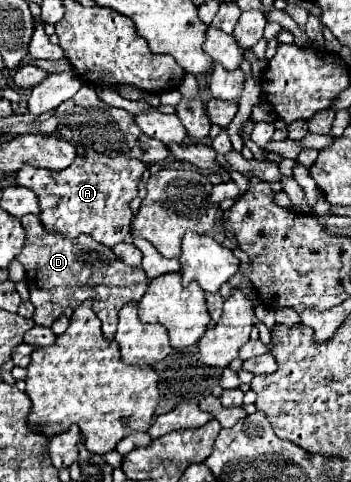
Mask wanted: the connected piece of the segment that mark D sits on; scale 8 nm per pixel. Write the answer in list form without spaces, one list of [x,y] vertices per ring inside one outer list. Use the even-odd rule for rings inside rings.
[[[26,215],[20,221],[26,231],[26,243],[16,259],[26,269],[26,283],[30,289],[30,301],[34,305],[34,323],[50,327],[66,307],[78,307],[82,301],[90,299],[94,303],[94,313],[102,321],[104,337],[108,341],[114,339],[118,311],[132,301],[138,303],[148,289],[150,279],[144,269],[122,263],[118,257],[114,257],[112,249],[96,243],[88,235],[66,239],[54,231],[46,231],[36,215]]]

